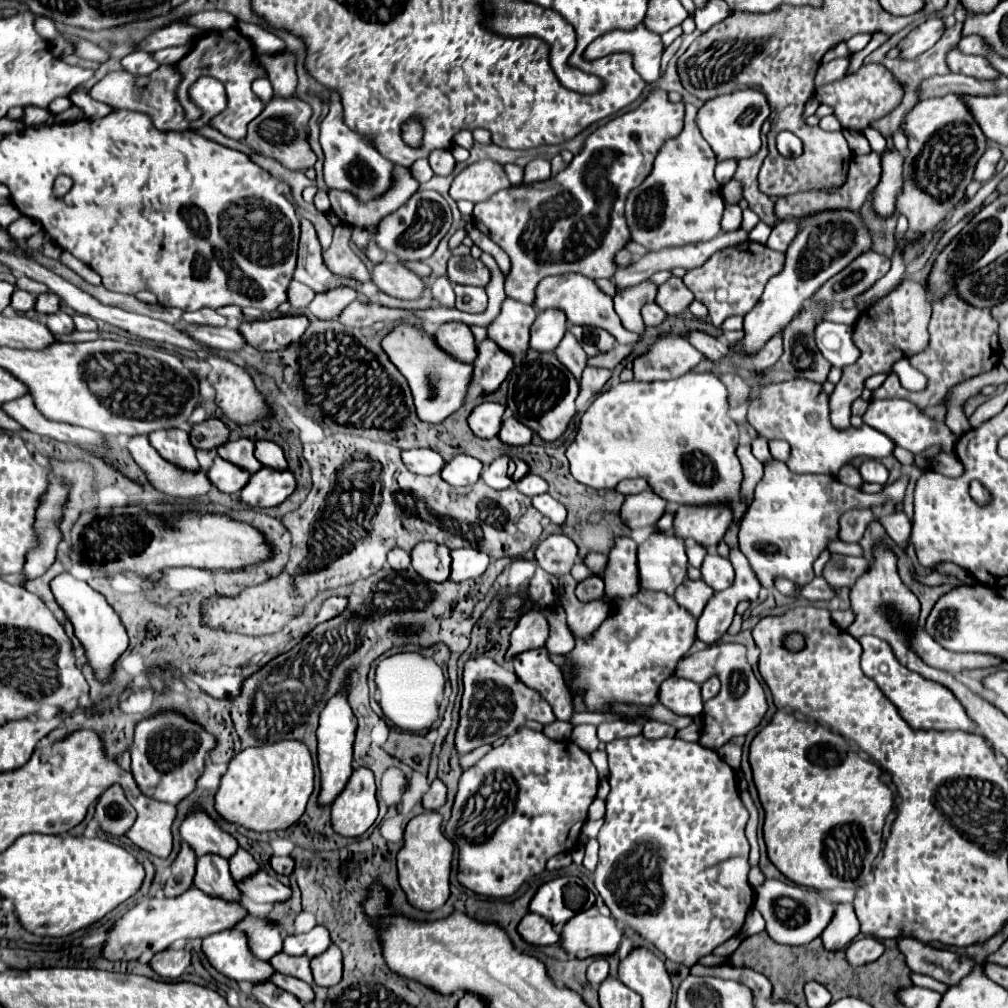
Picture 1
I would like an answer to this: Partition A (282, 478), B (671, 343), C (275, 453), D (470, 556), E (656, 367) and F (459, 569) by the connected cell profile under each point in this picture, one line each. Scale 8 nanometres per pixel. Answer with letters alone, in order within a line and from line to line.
A
B E
C
D F

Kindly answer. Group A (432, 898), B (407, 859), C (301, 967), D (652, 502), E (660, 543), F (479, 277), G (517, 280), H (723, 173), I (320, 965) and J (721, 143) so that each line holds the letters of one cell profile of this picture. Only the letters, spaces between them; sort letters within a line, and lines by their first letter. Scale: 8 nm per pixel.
A B
C
D
E
F
G
H
I
J

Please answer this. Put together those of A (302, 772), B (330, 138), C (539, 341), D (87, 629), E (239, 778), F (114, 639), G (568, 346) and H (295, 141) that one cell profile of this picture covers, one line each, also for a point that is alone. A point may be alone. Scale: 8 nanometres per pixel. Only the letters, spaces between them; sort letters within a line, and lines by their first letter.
A E
B
C
D F
G
H

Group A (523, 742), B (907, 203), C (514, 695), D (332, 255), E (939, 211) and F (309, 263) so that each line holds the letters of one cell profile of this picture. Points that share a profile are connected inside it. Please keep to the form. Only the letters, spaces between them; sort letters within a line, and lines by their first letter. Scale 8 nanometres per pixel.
A
B E
C
D
F

